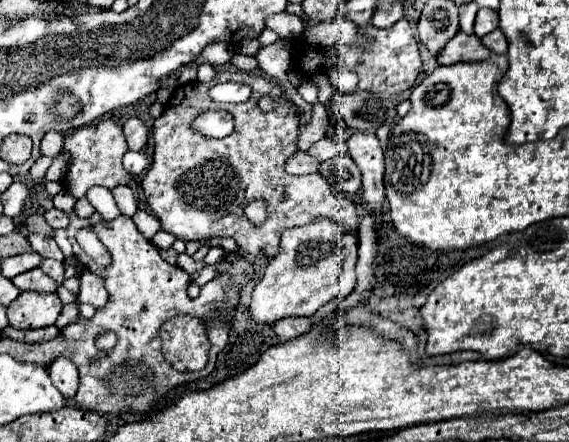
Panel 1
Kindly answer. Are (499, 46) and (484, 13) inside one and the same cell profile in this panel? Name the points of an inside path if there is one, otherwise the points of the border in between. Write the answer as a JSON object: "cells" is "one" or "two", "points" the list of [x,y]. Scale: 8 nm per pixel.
{"cells":"two","points":[[481,38],[483,38],[483,36],[489,35],[491,32],[496,31],[496,29],[500,27]]}

